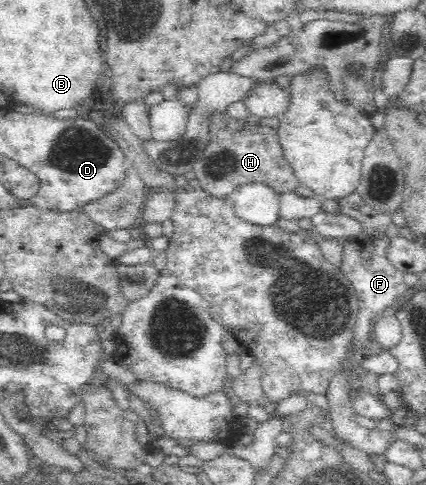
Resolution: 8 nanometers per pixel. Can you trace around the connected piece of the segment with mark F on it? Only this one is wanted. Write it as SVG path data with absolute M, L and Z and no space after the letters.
M357 192L342 199L338 204L338 213L354 218L360 223L360 230L354 236L341 240L342 254L339 269L346 275L354 287L359 300L358 324L355 336L348 346L360 346L361 341L371 341L371 327L378 317L388 313L407 294L409 289L403 281L403 273L390 261L387 255L392 241L405 235L405 232L396 227L388 215L372 211Z

